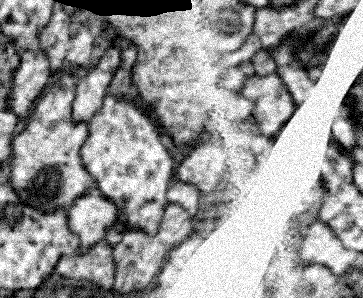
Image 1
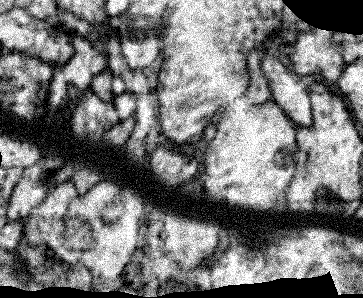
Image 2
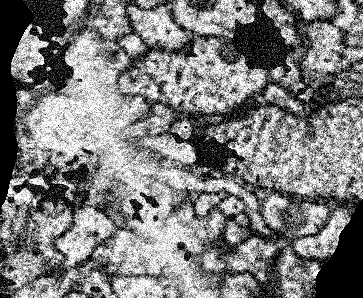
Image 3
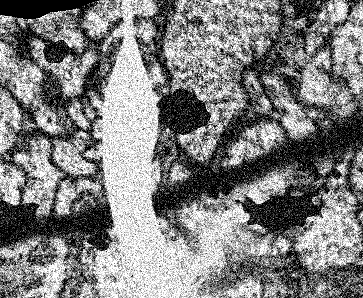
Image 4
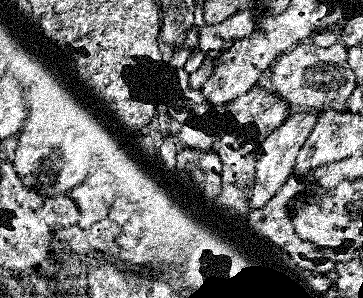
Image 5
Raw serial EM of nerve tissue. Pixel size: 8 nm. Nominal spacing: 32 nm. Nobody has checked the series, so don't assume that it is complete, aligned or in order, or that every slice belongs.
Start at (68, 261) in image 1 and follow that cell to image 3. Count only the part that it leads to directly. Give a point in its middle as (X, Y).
(110, 20)

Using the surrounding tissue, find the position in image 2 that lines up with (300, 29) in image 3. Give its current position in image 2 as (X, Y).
(330, 91)

